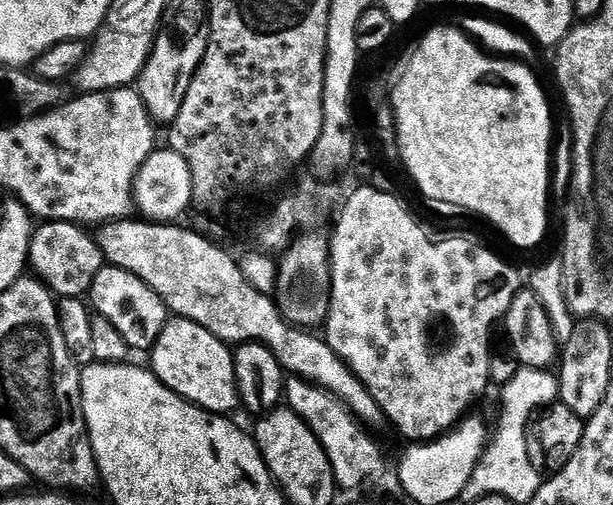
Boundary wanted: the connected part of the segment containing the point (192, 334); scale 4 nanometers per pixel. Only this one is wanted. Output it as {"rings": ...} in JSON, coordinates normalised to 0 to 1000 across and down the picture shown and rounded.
{"rings":[[[297,632],[274,634],[256,679],[243,695],[243,707],[243,729],[253,749],[325,808],[341,818],[377,822],[383,802],[387,810],[392,800],[378,693],[372,677],[354,671],[334,648]]]}

